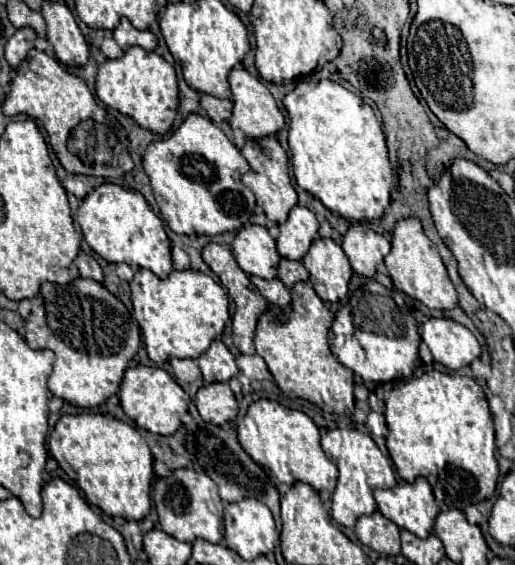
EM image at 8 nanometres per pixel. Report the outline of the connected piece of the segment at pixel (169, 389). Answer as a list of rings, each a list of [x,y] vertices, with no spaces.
[[[134,366],[128,368],[124,374],[124,380],[120,384],[120,406],[130,416],[136,426],[152,432],[152,434],[174,434],[180,428],[180,418],[188,410],[188,394],[176,384],[176,380],[162,368],[152,368],[152,366]]]

